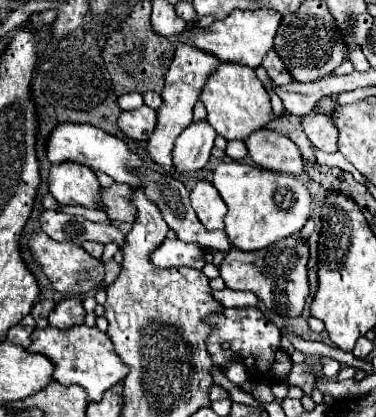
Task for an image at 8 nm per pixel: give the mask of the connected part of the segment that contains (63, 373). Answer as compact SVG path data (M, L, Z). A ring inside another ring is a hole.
M75 325L71 329L35 329L31 335L31 345L25 349L29 353L41 353L45 355L53 365L53 379L61 385L79 385L89 395L89 401L101 401L103 393L119 383L127 375L125 363L121 363L119 355L115 353L115 347L107 333L99 331L97 327L87 325Z

